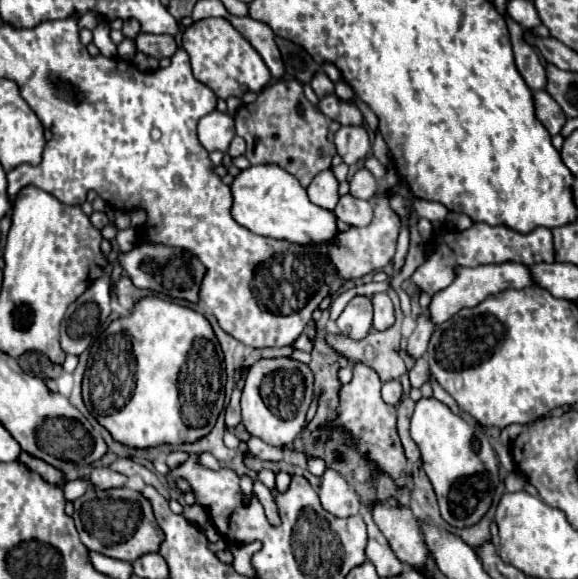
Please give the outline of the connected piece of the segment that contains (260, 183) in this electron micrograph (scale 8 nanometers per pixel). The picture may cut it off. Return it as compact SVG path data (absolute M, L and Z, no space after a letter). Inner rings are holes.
M251 165L235 175L231 183L231 215L249 231L273 239L287 239L291 243L329 243L337 235L335 215L309 201L307 191L279 165Z

